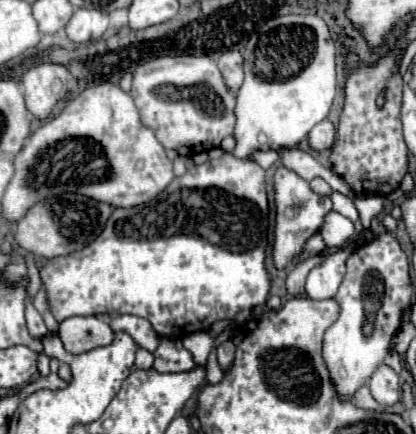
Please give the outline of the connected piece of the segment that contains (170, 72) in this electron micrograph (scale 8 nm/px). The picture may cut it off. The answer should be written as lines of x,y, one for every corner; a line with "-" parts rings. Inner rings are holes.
160,56
142,62
134,74
130,96
136,102
142,124
156,134
164,148
172,148
180,156
194,156
198,152
216,148
234,130
236,96
224,86
216,62
208,56

